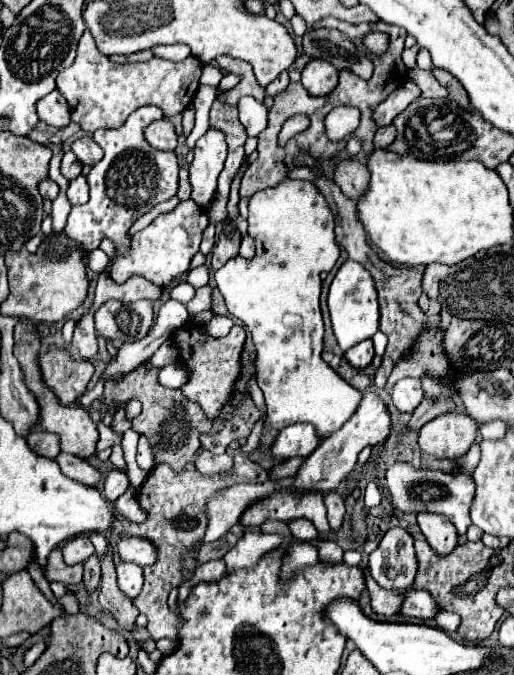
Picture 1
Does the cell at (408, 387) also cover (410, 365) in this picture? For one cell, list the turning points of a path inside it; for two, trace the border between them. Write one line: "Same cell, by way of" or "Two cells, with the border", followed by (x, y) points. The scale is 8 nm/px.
Two cells, with the border (389, 388), (392, 388), (399, 380), (402, 380), (406, 377), (415, 377), (421, 379)

